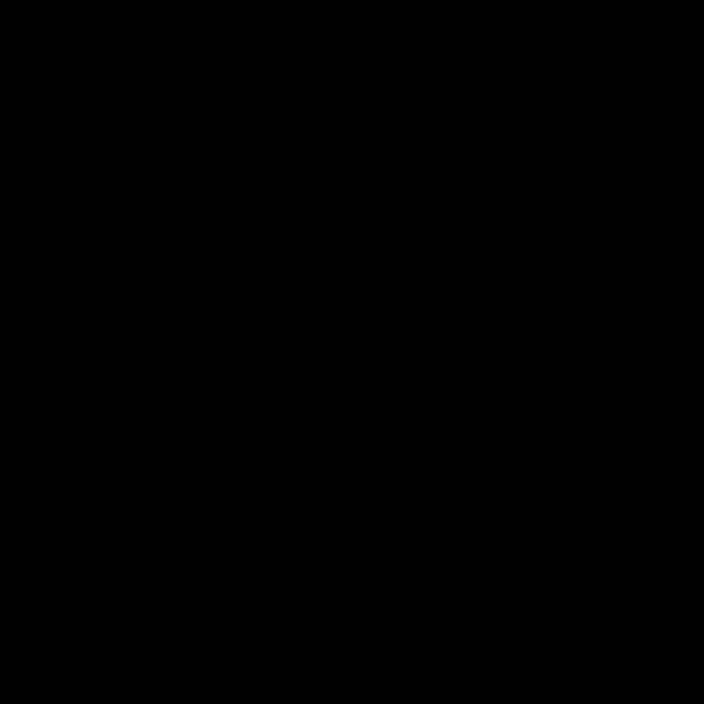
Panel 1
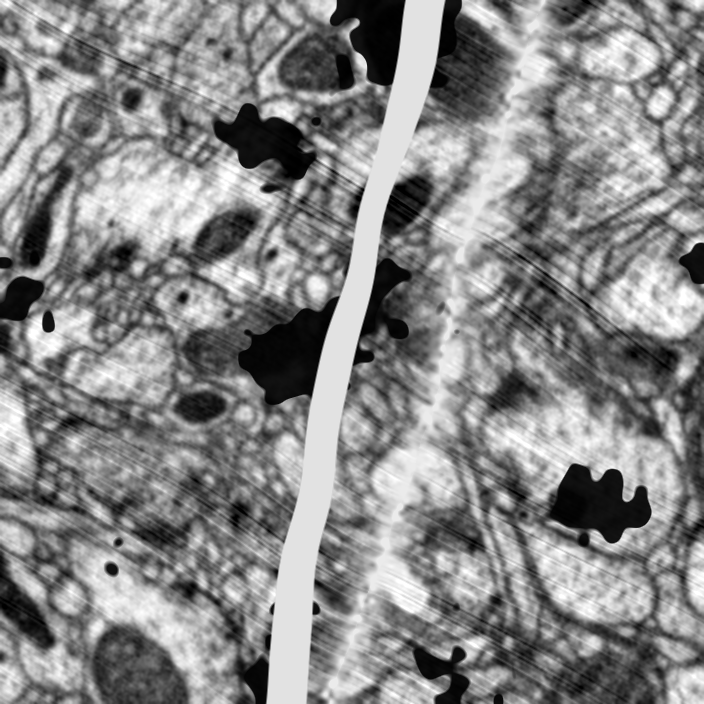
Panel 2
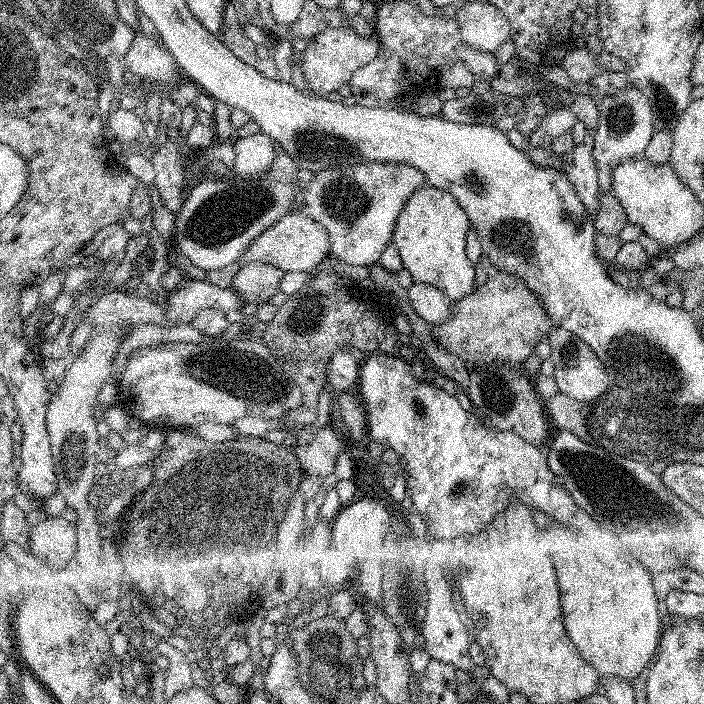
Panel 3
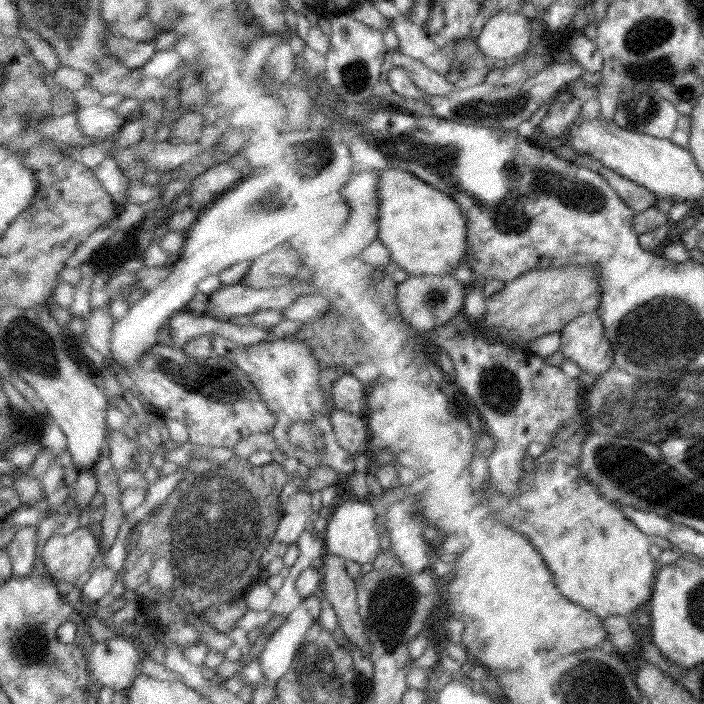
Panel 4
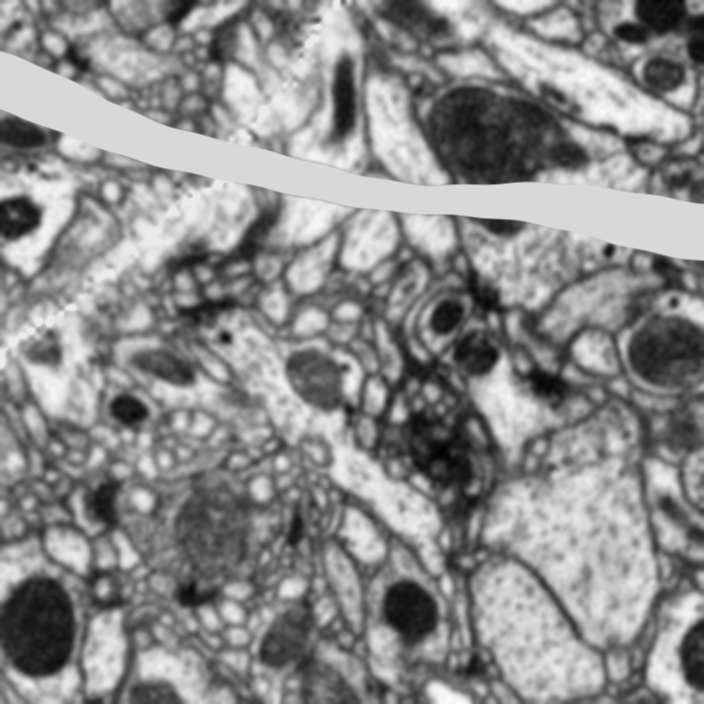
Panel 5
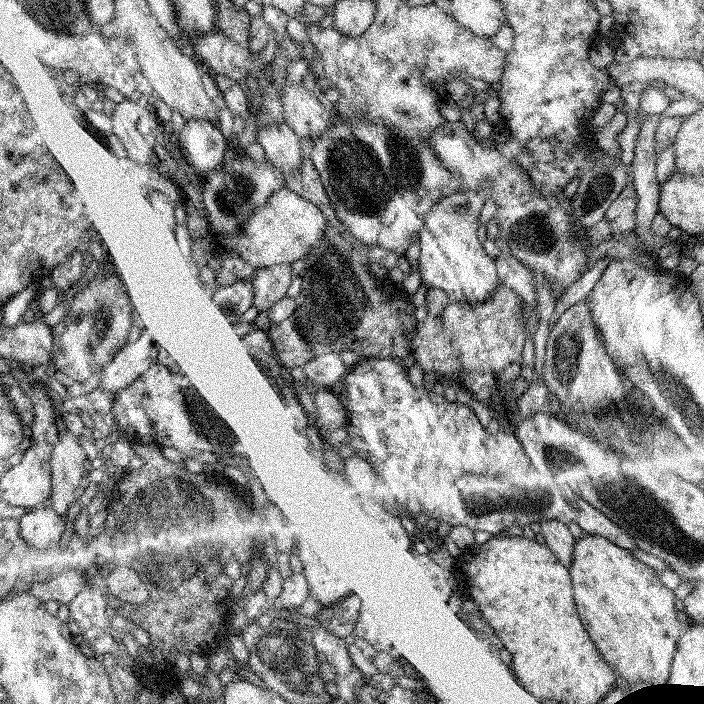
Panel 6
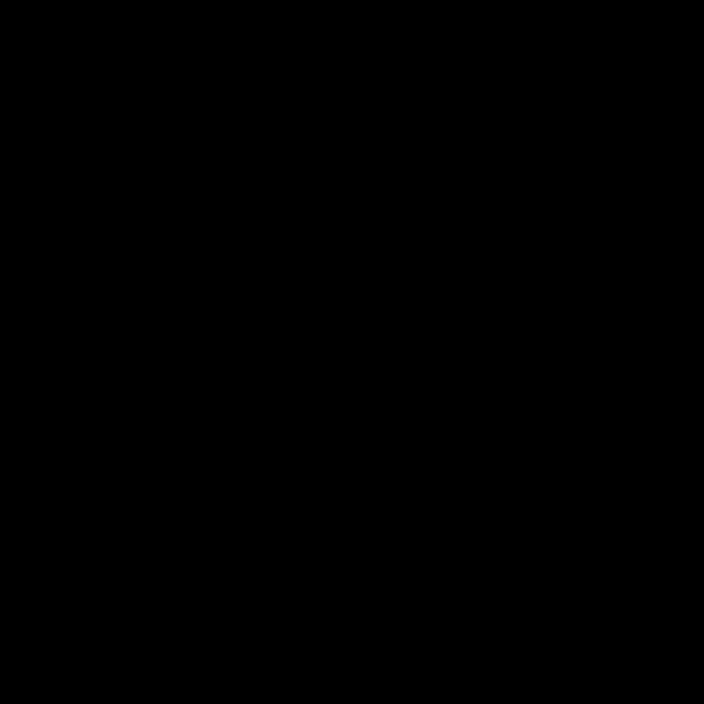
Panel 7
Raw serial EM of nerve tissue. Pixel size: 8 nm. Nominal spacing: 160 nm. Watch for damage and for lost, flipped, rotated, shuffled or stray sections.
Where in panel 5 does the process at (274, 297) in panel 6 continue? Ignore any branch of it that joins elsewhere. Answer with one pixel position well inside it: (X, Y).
(307, 272)

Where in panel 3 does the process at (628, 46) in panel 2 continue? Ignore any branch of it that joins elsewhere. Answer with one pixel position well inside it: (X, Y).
(483, 25)

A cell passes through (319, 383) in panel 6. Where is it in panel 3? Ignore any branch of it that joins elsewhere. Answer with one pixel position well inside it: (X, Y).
(342, 375)

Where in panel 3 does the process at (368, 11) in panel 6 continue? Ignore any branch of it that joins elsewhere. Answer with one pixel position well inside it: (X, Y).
(338, 53)

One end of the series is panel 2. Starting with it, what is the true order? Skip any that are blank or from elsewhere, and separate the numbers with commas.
2, 5, 4, 3, 6

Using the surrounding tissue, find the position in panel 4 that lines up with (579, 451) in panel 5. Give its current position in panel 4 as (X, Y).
(559, 429)

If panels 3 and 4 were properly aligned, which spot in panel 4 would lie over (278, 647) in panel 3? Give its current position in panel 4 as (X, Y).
(261, 650)

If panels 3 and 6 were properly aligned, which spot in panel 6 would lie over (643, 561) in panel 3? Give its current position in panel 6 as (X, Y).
(651, 554)

